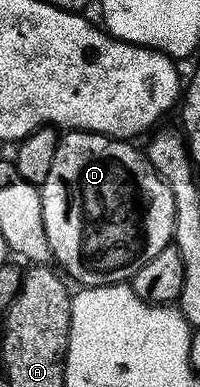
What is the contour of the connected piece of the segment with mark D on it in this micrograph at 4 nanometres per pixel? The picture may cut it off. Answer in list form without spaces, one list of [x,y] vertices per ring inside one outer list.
[[[67,130],[60,135],[59,145],[53,154],[53,167],[45,177],[39,197],[51,260],[72,281],[75,279],[76,285],[96,288],[130,281],[137,270],[149,262],[149,258],[161,254],[161,250],[172,243],[175,235],[173,194],[155,173],[146,155],[131,144],[134,143],[123,138],[102,136],[99,132]]]

